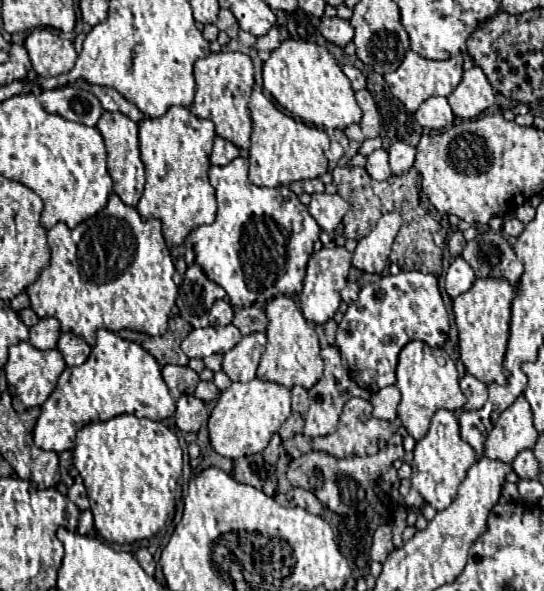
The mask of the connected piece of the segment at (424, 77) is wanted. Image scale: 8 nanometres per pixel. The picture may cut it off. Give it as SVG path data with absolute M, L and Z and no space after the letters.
M408 51L406 57L404 57L404 61L402 61L402 65L396 71L386 73L384 79L390 85L392 95L396 99L400 99L410 113L414 113L422 105L422 101L426 101L432 95L444 95L444 97L448 97L456 89L456 85L460 83L460 79L462 79L462 71L464 71L462 65L464 65L462 55L450 57L446 61L432 61L432 59L420 57L414 51Z

